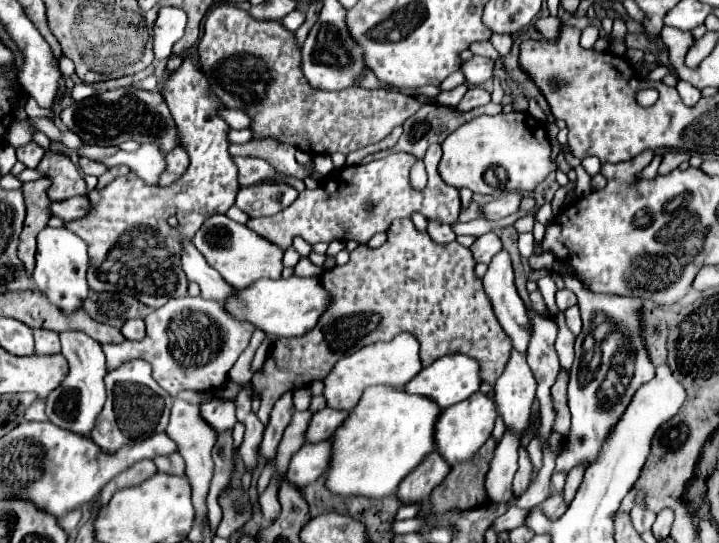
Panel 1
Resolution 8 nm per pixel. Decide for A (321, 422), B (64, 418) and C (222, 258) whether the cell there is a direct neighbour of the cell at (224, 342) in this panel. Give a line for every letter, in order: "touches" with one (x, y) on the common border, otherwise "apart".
A: apart
B: touches (105, 357)
C: apart

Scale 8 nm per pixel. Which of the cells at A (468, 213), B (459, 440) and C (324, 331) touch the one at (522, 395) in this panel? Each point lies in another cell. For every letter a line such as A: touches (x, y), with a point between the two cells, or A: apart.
A: apart
B: touches (495, 405)
C: touches (504, 366)

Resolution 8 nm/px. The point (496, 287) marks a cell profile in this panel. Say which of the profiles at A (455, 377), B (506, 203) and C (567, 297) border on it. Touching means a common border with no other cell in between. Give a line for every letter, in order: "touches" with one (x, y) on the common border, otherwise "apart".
A: apart
B: apart
C: apart

